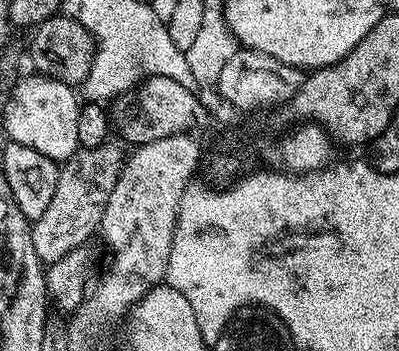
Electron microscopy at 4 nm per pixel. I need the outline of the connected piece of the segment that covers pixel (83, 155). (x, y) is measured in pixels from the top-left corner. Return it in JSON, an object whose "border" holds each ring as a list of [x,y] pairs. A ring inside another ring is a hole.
{"border":[[[105,143],[93,149],[78,148],[71,158],[60,165],[58,187],[54,187],[50,207],[46,207],[46,211],[32,221],[34,251],[38,251],[40,261],[51,263],[62,259],[62,255],[70,255],[70,251],[81,248],[84,240],[99,230],[110,191],[114,191],[120,167],[126,160],[125,154],[120,154],[119,147],[112,144]]]}

